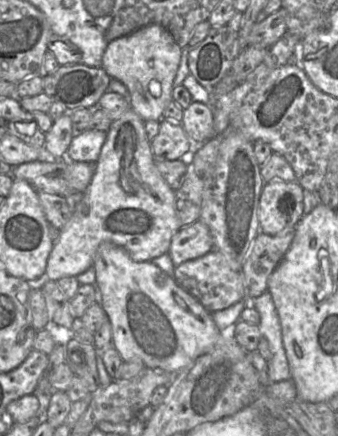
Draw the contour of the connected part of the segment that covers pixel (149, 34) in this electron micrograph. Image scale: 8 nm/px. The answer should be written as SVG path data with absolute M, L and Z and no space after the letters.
M149 24L109 42L101 67L111 78L127 87L130 107L144 121L160 121L167 104L173 100L173 82L179 68L181 51L181 46L167 29L159 24Z

